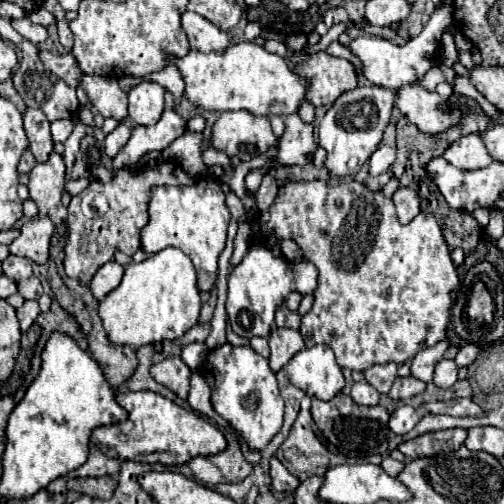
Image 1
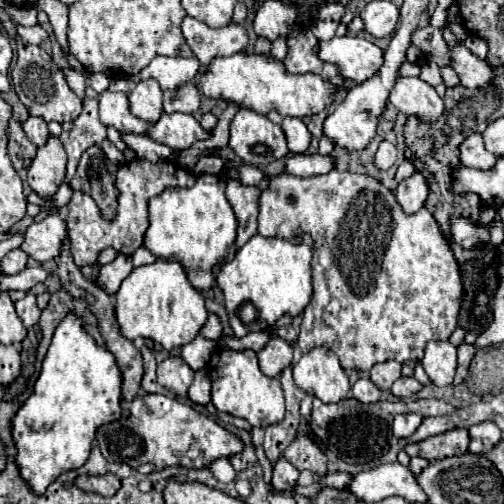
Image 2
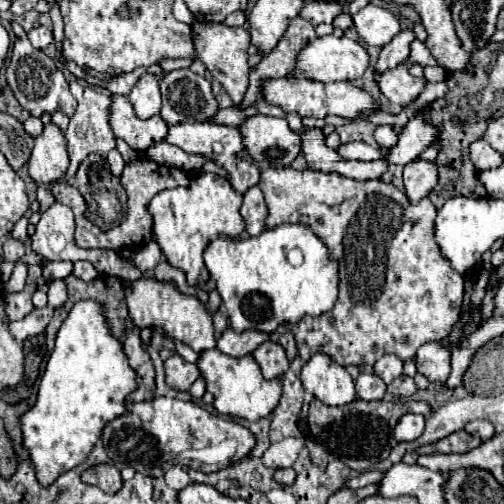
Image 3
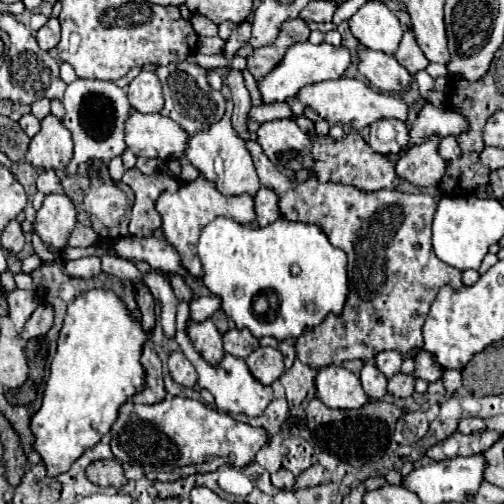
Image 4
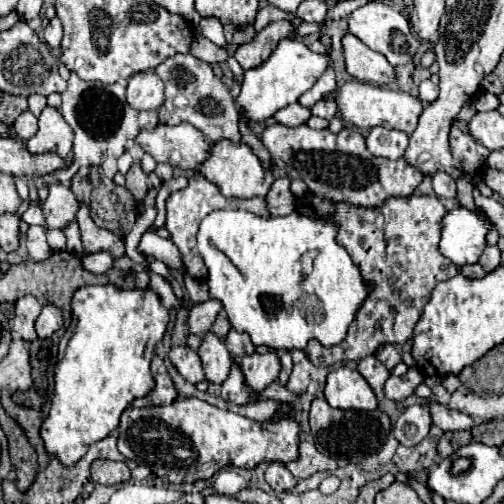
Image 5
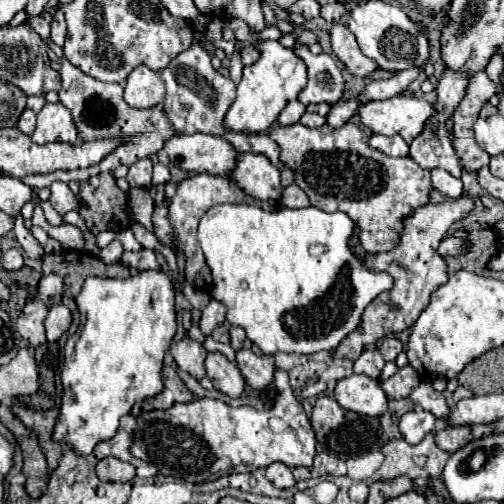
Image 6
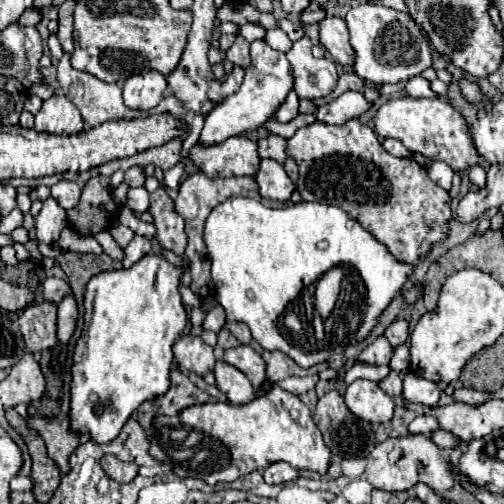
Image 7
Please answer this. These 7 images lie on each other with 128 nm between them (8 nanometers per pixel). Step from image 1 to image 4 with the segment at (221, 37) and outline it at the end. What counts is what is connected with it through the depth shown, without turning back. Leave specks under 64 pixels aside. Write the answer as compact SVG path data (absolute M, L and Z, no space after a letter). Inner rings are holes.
M242 22L240 26L236 26L232 30L232 36L226 40L226 46L224 46L224 54L228 58L232 58L236 54L238 48L242 48L250 38L250 24L248 22ZM238 70L230 72L228 86L234 100L232 126L246 142L260 184L278 192L282 216L320 226L330 244L342 248L348 256L350 292L344 312L340 318L328 316L320 326L306 330L296 340L298 360L310 368L324 368L330 364L340 366L354 358L370 360L384 350L398 350L404 354L412 348L422 348L422 324L438 290L444 284L454 288L462 286L460 270L448 268L448 264L432 252L432 216L436 214L436 200L428 194L404 194L398 190L360 192L354 186L322 184L316 182L316 178L302 184L294 182L280 174L268 156L264 156L260 144L250 138L248 112L252 102Z

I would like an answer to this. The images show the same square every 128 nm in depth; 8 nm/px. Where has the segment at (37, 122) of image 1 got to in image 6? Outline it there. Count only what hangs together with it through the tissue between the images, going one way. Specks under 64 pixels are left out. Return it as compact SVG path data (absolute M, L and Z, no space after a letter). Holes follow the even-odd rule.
M24 110L20 120L18 120L18 128L24 132L24 134L32 134L34 128L36 128L36 114L32 110Z

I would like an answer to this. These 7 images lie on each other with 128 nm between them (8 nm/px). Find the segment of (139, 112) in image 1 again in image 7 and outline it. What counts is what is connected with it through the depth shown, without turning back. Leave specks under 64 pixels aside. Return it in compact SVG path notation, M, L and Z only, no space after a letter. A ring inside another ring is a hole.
M156 70L130 76L124 82L124 104L134 110L152 110L168 94L168 82Z

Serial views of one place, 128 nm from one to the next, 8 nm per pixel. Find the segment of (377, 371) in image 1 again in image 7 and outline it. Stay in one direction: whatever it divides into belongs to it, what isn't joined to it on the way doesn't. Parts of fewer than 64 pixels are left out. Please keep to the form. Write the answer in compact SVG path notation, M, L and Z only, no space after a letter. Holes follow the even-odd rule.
M404 318L394 320L394 322L386 328L386 332L384 332L384 336L388 336L388 340L390 340L390 344L392 344L394 348L400 346L400 344L404 344L406 338L408 338L408 334L410 334L410 328L408 328L408 322L406 322Z

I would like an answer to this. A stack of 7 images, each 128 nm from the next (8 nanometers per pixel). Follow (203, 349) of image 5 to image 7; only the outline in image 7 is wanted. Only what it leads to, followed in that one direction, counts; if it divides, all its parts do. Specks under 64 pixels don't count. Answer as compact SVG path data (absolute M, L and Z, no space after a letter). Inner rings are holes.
M216 362L214 374L216 374L216 386L228 396L232 404L248 404L250 400L254 400L254 388L238 368L226 362Z

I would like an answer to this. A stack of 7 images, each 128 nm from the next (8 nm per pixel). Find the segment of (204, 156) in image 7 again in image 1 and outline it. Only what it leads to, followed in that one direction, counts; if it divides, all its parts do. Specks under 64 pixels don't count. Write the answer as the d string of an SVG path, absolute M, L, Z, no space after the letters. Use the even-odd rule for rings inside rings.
M84 74L80 86L86 90L92 106L96 106L104 118L114 118L118 122L128 118L128 98L120 90L116 78Z

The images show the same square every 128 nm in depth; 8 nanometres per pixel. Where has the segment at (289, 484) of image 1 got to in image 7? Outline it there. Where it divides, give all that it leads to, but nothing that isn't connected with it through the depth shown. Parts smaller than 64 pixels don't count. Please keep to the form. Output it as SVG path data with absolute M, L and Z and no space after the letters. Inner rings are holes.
M274 462L264 470L266 484L284 484L284 482L292 482L296 478L298 478L298 470L294 470L286 462Z

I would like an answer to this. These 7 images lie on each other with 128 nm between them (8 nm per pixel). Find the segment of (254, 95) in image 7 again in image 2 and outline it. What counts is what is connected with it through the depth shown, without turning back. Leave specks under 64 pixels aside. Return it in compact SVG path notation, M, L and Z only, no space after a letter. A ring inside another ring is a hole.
M334 36L328 42L320 42L320 60L334 64L344 80L364 82L382 64L382 50L360 36Z

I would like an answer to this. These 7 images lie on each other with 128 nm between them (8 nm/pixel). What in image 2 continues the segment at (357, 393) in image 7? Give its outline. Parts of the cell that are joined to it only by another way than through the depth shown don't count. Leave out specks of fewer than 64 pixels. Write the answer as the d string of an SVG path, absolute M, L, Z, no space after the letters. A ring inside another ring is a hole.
M322 346L312 348L294 364L294 382L326 404L346 400L350 392L350 382L338 364L338 356Z

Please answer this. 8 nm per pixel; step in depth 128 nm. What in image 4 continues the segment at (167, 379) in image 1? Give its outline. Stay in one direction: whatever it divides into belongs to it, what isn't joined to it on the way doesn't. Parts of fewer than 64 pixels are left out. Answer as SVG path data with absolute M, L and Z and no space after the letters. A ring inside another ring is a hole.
M176 350L176 352L170 354L170 358L168 358L168 368L170 368L172 378L174 378L178 384L182 384L182 386L190 386L190 388L192 388L192 386L198 382L198 372L196 372L196 368L192 366L192 362L190 362L180 350Z

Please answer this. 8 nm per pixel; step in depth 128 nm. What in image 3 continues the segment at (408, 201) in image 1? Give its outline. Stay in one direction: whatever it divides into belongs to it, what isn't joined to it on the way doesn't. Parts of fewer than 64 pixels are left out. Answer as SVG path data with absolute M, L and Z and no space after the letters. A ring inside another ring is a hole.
M416 158L404 166L404 188L410 202L418 202L420 198L428 196L430 190L436 186L438 168L434 162Z

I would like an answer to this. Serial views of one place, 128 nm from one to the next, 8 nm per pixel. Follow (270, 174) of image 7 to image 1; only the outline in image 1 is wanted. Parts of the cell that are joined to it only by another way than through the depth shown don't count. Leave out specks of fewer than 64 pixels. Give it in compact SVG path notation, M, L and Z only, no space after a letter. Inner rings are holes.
M164 110L162 118L154 126L134 126L128 144L113 158L114 174L118 170L134 166L146 152L164 150L176 138L188 132L188 122L176 110Z

